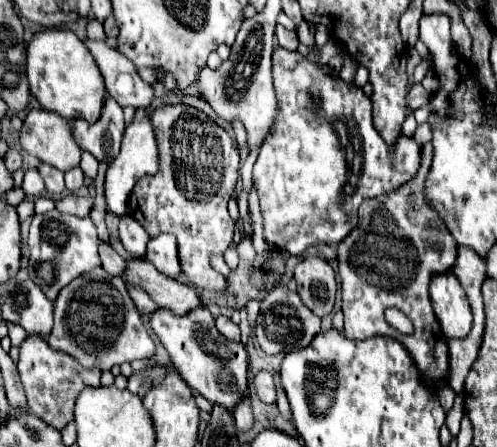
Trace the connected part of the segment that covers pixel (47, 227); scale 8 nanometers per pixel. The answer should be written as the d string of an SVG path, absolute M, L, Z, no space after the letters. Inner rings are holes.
M50 211L44 215L34 215L28 235L30 251L30 277L44 291L48 299L56 299L58 291L70 283L70 279L100 265L98 257L98 235L96 227L88 217L64 215L60 211Z

